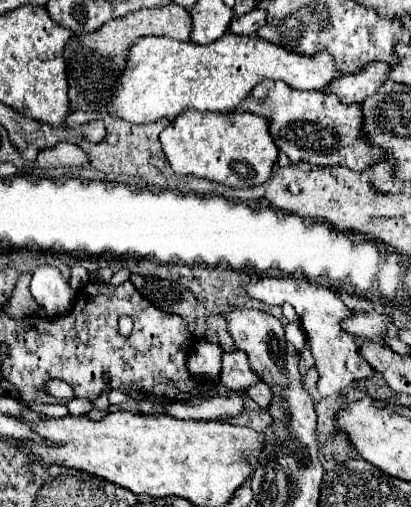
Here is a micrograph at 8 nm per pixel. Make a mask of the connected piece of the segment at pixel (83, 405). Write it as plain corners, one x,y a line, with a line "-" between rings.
71,399
71,401
67,401
67,407
69,407
71,415
83,415
93,407
93,403
87,399

